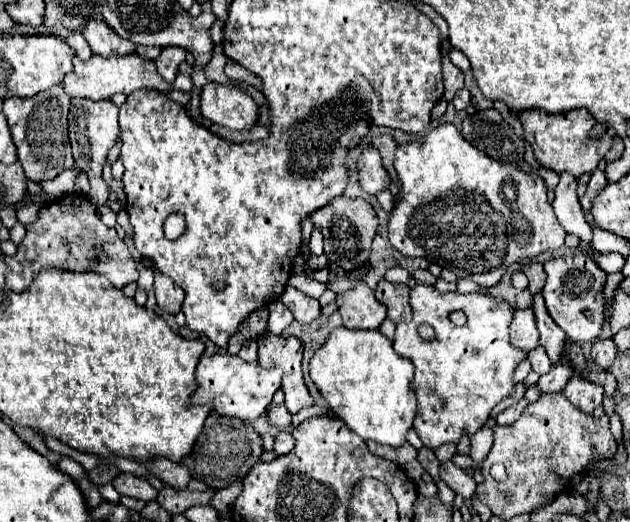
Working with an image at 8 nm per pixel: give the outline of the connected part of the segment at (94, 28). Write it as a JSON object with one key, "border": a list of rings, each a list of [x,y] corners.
{"border":[[[89,20],[87,26],[83,28],[83,36],[89,42],[93,54],[99,54],[103,58],[119,58],[123,54],[137,54],[135,46],[115,34],[103,20]]]}

